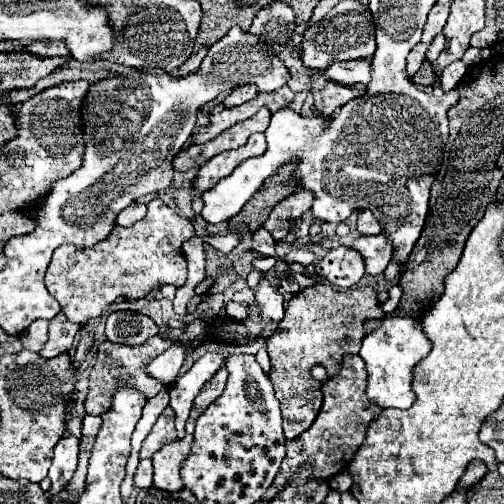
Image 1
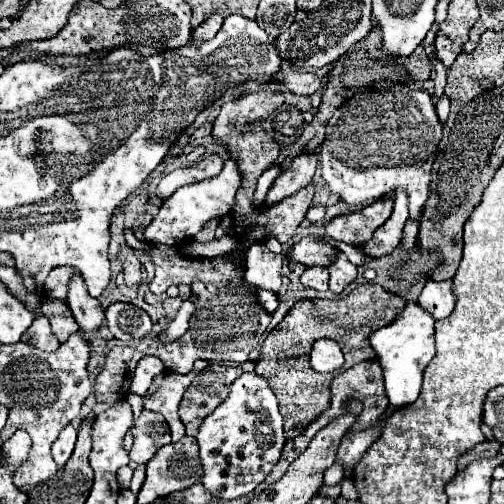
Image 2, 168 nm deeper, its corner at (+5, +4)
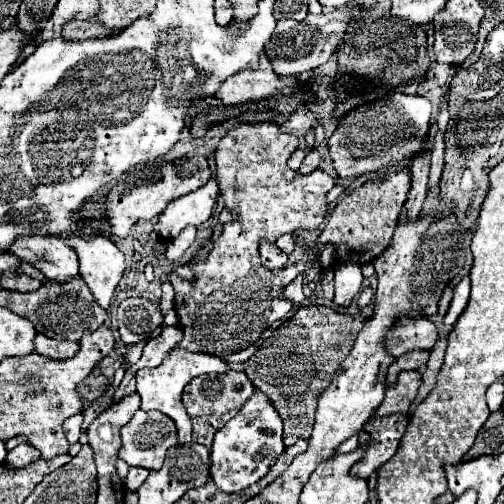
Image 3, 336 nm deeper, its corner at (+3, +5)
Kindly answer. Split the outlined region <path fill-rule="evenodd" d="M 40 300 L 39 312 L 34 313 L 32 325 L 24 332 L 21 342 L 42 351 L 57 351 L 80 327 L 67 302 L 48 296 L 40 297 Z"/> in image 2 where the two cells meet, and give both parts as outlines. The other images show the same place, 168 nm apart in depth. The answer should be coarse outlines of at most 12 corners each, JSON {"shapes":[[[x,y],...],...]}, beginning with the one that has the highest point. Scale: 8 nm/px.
{"shapes":[[[40,297],[39,314],[61,343],[77,333],[67,302]],[[34,313],[32,325],[21,342],[47,352],[57,351],[61,341],[49,320]]]}

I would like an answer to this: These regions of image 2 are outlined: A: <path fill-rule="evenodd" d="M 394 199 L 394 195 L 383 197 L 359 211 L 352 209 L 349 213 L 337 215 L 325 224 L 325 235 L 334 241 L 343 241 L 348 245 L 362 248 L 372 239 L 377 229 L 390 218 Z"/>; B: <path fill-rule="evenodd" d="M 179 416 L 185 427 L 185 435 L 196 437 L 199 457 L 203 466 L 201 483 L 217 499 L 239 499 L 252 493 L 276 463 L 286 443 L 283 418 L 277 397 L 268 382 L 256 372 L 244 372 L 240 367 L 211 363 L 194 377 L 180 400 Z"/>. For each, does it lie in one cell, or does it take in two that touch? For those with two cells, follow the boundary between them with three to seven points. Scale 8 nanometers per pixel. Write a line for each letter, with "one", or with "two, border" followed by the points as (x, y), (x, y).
A: one
B: two, border (245, 372), (231, 384), (224, 400), (199, 425), (196, 436)

